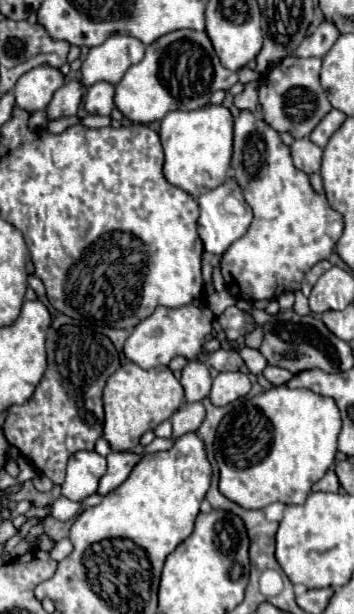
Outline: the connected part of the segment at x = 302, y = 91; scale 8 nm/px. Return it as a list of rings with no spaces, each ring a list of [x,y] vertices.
[[[283,58],[259,84],[259,102],[265,122],[279,134],[289,132],[293,138],[307,138],[321,118],[331,112],[331,102],[319,84],[321,58]]]

